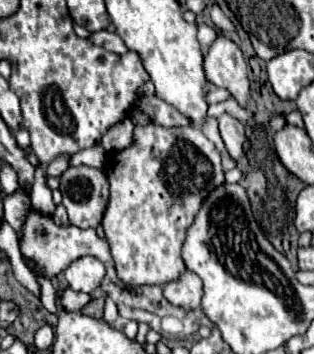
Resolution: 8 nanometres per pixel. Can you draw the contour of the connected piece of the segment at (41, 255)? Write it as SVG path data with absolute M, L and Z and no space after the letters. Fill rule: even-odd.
M30 212L24 224L24 240L20 244L20 250L26 258L32 258L40 268L44 268L46 278L54 278L56 274L64 272L70 262L82 258L82 256L94 256L100 262L110 262L110 248L104 238L96 234L94 228L82 230L78 226L56 226L50 216L42 216L40 212ZM44 232L44 234L42 234Z

